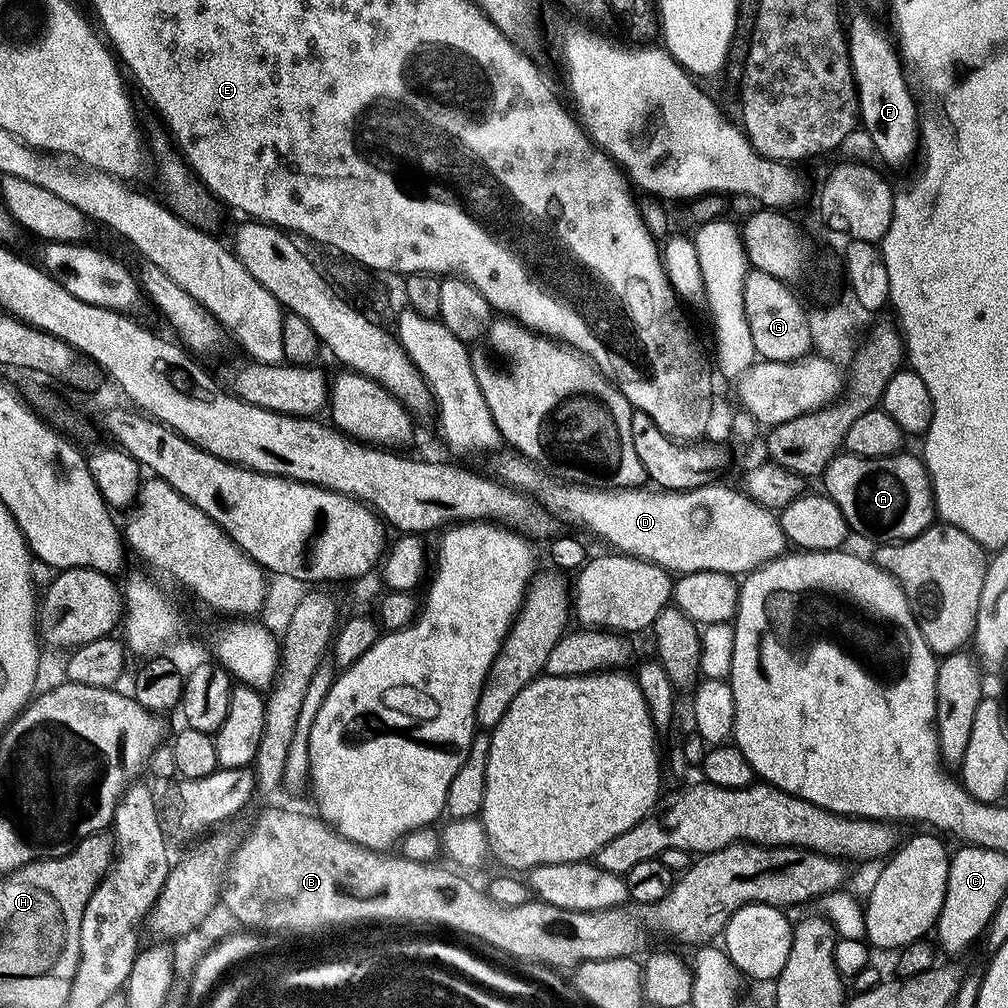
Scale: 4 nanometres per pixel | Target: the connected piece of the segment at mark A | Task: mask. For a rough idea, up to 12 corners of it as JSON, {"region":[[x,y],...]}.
{"region":[[844,450],[823,491],[855,535],[909,540],[937,519],[919,455]]}

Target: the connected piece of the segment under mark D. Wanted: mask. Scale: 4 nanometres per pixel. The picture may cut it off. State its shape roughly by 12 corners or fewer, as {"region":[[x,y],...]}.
{"region":[[525,456],[500,483],[617,553],[736,578],[789,547],[779,515],[715,482],[565,483]]}

